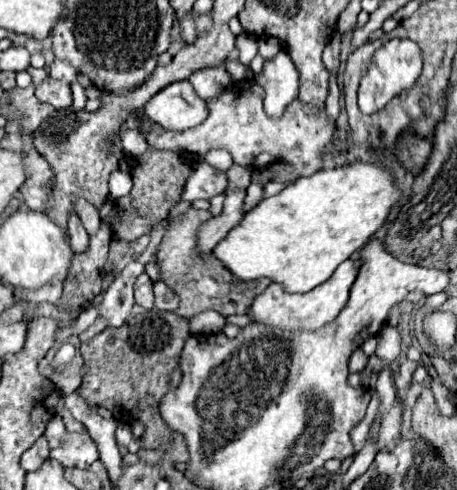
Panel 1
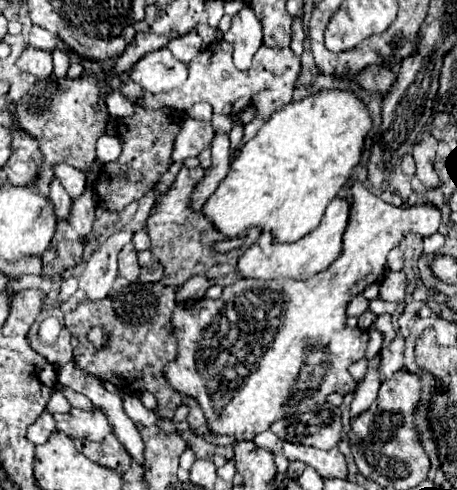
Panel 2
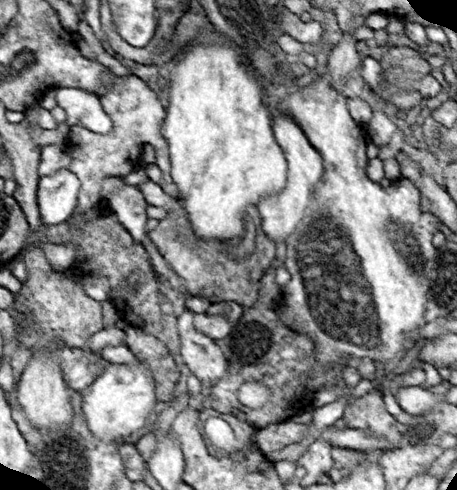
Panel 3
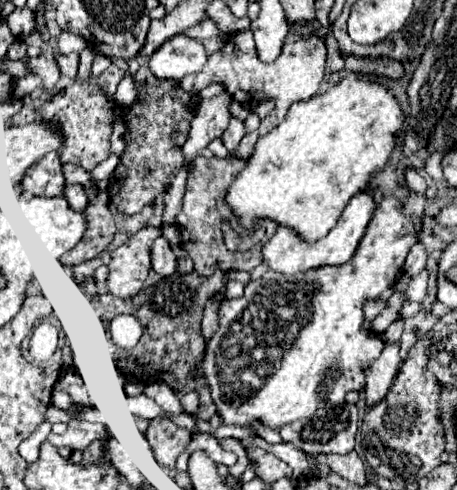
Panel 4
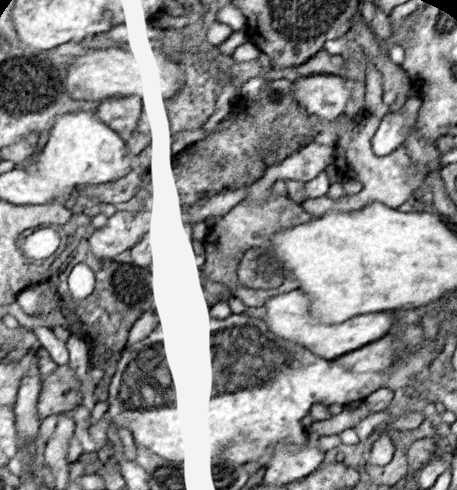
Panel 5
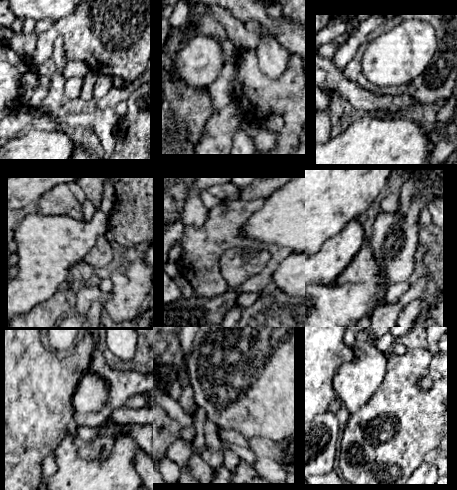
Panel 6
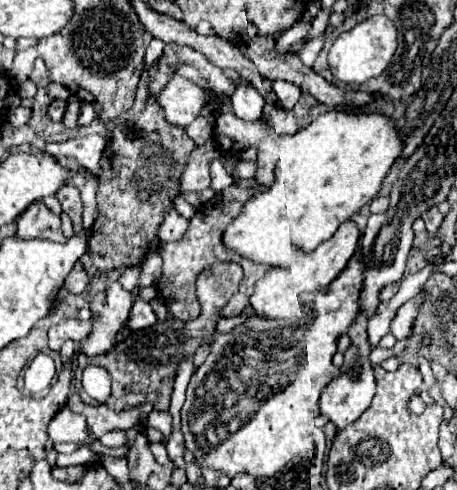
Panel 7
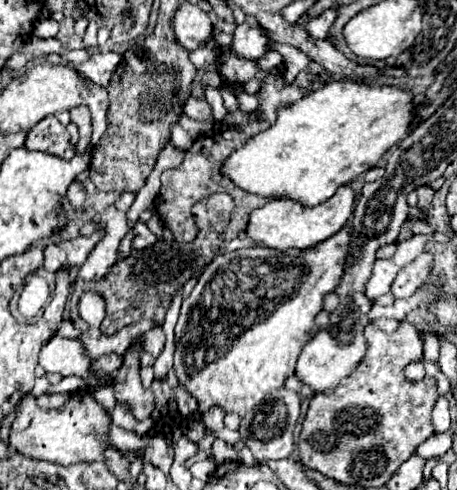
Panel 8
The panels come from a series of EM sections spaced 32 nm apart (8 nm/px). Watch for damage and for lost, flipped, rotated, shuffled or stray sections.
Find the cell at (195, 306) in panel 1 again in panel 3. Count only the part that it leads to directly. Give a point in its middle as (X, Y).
(209, 269)

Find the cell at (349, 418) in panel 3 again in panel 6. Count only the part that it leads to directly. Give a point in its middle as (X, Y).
(157, 432)

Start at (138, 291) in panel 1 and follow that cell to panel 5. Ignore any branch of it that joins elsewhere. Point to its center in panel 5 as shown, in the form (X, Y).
(143, 252)

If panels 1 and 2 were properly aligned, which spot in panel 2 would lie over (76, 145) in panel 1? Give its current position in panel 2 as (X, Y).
(59, 114)

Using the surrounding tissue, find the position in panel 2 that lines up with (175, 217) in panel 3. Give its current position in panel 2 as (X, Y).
(213, 176)

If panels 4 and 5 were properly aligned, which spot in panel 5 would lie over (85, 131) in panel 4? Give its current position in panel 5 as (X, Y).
(194, 95)

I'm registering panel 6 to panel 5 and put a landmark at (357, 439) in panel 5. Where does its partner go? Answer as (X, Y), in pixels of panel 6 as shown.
(406, 327)

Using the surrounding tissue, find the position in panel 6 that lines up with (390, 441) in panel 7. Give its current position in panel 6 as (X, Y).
(398, 417)

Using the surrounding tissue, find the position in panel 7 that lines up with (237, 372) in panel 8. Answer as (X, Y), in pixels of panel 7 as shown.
(260, 439)

